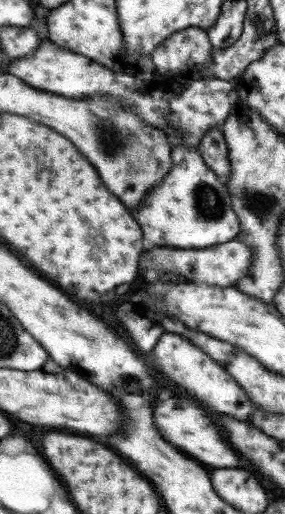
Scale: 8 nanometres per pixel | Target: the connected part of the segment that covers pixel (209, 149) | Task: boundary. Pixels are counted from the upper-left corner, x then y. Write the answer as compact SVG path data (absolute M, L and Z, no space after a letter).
M212 127L205 130L197 147L204 164L214 172L221 182L226 182L230 174L227 148L221 130Z

